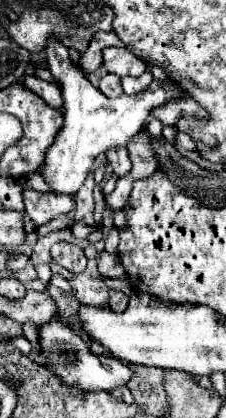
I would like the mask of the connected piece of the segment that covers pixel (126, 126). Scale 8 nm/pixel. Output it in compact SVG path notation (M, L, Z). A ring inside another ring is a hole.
M49 40L45 54L51 74L61 80L61 92L65 98L63 128L59 130L51 148L47 150L45 164L39 168L39 174L45 176L47 184L53 188L55 194L75 194L83 186L93 160L101 152L107 152L113 146L125 146L141 130L141 126L145 126L153 108L189 96L187 92L183 92L179 82L167 78L165 82L153 80L151 86L141 94L123 94L119 98L107 98L89 80L85 80L85 76L75 64L71 64L69 50L63 44L59 44L57 40Z

